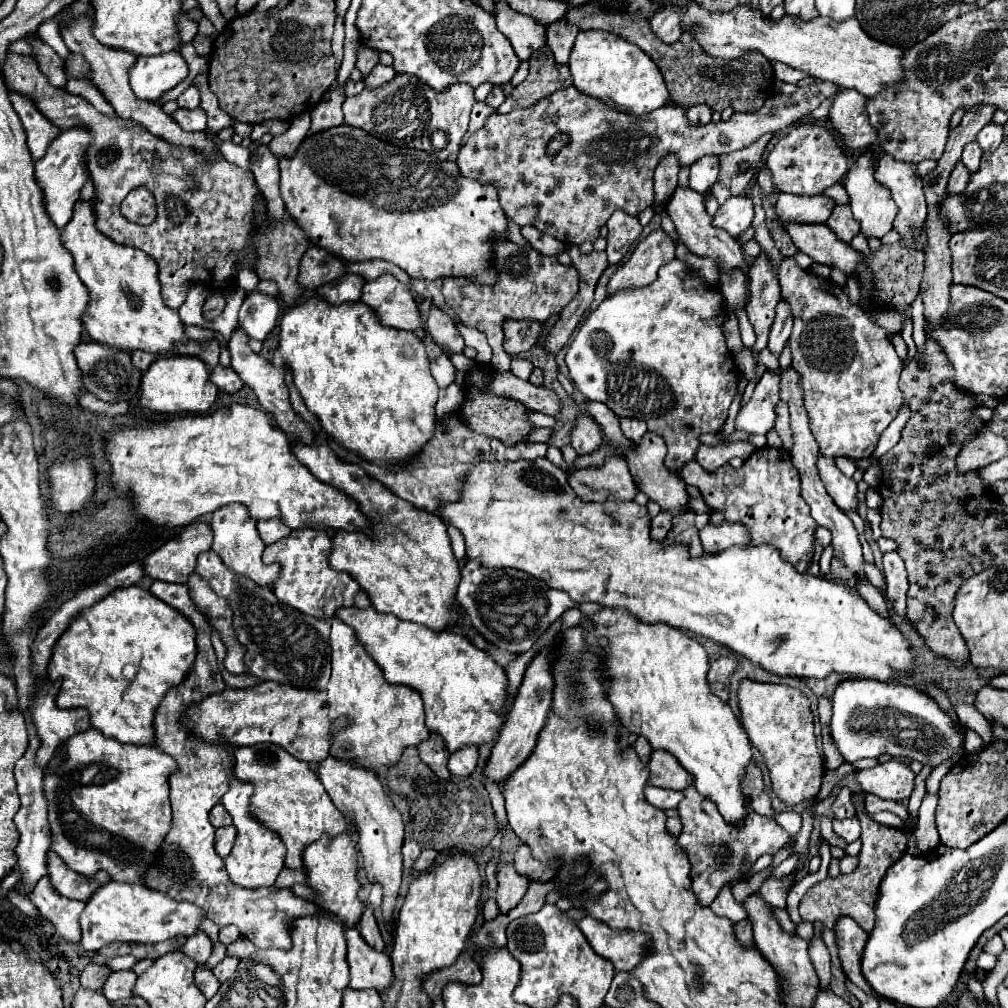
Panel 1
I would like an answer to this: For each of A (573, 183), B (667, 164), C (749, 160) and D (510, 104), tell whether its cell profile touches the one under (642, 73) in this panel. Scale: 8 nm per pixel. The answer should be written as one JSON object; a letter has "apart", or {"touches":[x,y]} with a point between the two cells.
{"A":{"touches":[615,107]},"B":"apart","C":"apart","D":{"touches":[570,74]}}

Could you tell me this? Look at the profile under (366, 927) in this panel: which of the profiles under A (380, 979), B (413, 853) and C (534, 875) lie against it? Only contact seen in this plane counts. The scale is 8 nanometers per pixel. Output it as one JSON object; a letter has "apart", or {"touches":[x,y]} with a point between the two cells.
{"A":{"touches":[366,941]},"B":"apart","C":"apart"}

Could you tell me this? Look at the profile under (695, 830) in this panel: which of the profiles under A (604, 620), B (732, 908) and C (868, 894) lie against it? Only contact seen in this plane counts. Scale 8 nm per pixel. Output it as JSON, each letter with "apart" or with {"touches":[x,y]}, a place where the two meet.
{"A":{"touches":[719,811]},"B":{"touches":[718,892]},"C":"apart"}

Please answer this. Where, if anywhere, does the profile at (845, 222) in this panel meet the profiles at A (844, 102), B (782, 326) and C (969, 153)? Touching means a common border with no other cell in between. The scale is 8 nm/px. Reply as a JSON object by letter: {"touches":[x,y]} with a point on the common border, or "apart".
{"A":"apart","B":"apart","C":"apart"}

